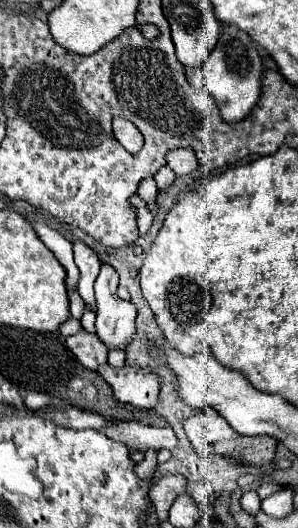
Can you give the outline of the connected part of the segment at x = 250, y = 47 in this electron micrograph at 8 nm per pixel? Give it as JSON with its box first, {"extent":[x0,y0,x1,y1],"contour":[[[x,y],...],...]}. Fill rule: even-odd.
{"extent":[202,25,264,123],"contour":[[[222,25],[222,35],[214,51],[210,51],[210,55],[206,57],[206,63],[202,65],[202,73],[204,73],[206,87],[214,95],[218,109],[226,121],[230,123],[240,121],[256,105],[260,87],[262,87],[260,83],[262,69],[264,65],[262,65],[262,59],[258,57],[258,51],[252,39],[234,25]]]}

